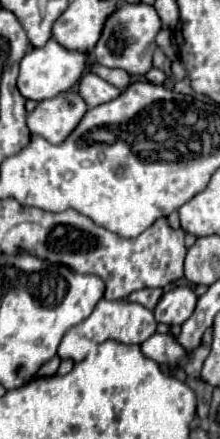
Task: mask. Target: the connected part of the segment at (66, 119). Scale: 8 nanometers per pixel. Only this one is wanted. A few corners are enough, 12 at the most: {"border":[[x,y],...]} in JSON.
{"border":[[79,93],[43,99],[29,115],[31,135],[63,143],[87,113]]}

